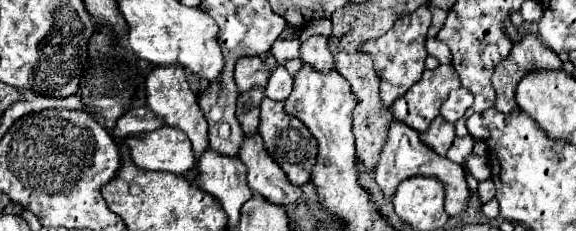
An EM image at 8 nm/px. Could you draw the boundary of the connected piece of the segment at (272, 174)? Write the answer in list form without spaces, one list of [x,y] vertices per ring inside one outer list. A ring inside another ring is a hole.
[[[260,134],[244,138],[238,158],[248,168],[248,186],[256,194],[264,196],[268,202],[288,206],[302,196],[300,188],[294,186],[284,176],[284,170],[268,156],[264,142],[260,140]]]

